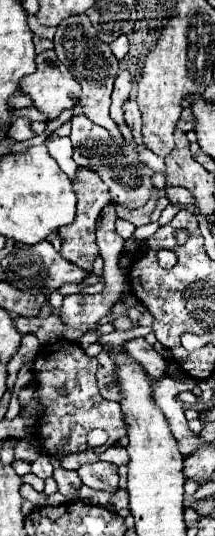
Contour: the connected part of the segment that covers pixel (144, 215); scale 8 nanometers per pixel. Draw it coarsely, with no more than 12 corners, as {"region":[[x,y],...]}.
{"region":[[157,192],[141,210],[125,210],[115,204],[117,216],[135,224],[149,224],[156,208]]}

